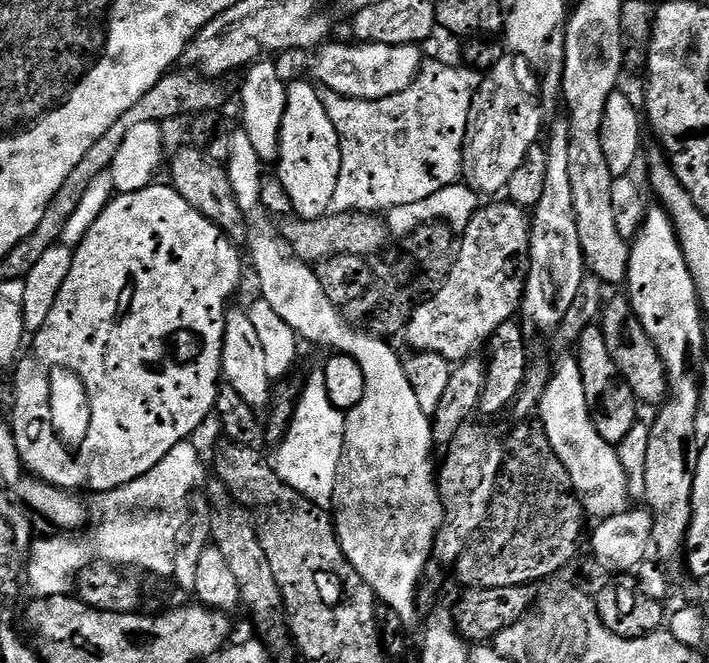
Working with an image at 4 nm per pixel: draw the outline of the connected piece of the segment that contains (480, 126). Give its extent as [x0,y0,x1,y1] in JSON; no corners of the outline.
[462,66,540,198]

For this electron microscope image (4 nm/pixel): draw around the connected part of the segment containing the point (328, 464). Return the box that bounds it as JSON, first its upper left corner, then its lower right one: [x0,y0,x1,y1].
[274,370,345,507]

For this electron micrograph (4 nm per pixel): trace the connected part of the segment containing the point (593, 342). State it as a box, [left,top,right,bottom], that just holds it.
[578,326,638,446]

